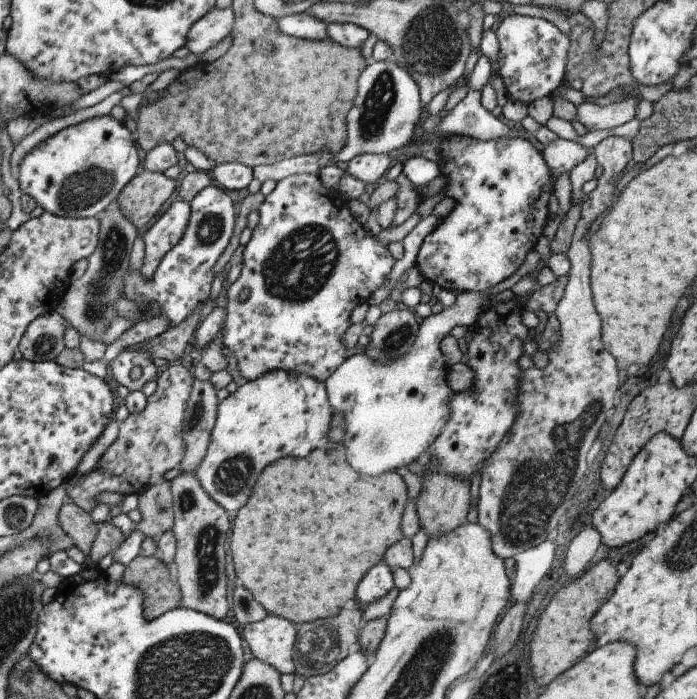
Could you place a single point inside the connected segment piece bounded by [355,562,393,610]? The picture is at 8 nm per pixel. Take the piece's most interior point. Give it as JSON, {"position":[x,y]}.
{"position":[377,582]}

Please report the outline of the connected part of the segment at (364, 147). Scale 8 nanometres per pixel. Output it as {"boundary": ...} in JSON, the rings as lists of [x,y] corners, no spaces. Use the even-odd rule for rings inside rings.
{"boundary":[[[372,60],[358,78],[356,95],[345,117],[346,139],[343,148],[336,154],[337,160],[349,162],[354,156],[367,153],[386,155],[415,140],[413,128],[422,121],[418,88],[413,79],[393,60]]]}

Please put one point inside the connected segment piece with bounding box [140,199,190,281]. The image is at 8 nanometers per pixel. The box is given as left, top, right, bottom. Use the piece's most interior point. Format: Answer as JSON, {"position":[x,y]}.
{"position":[167,230]}

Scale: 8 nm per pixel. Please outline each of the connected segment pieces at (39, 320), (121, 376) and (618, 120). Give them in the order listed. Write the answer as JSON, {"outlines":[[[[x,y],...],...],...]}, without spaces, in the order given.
{"outlines":[[[[55,310],[34,318],[26,328],[17,349],[30,361],[53,361],[64,350],[66,324]]],[[[122,350],[114,358],[109,368],[111,376],[129,392],[141,390],[145,382],[155,380],[159,371],[153,365],[152,358],[144,351]]],[[[629,97],[607,106],[580,103],[576,106],[576,120],[587,129],[587,132],[604,128],[611,130],[611,128],[635,118],[639,101],[641,100],[636,97]]]]}

